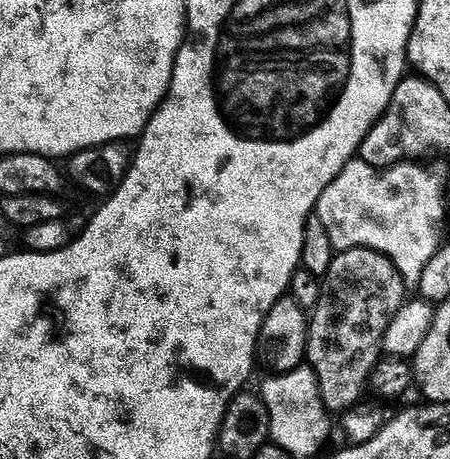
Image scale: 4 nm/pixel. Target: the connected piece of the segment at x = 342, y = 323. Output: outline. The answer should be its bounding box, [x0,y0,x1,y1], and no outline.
[306,246,408,412]

